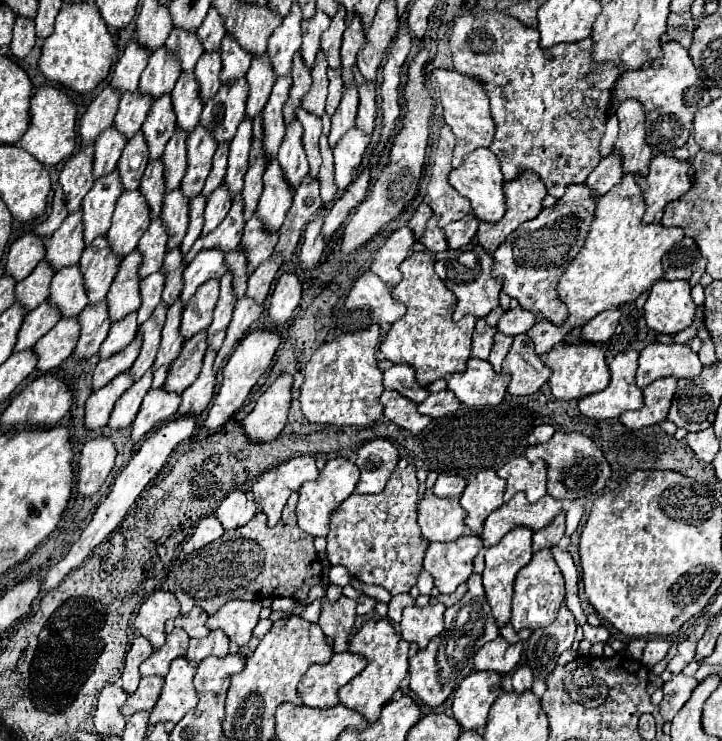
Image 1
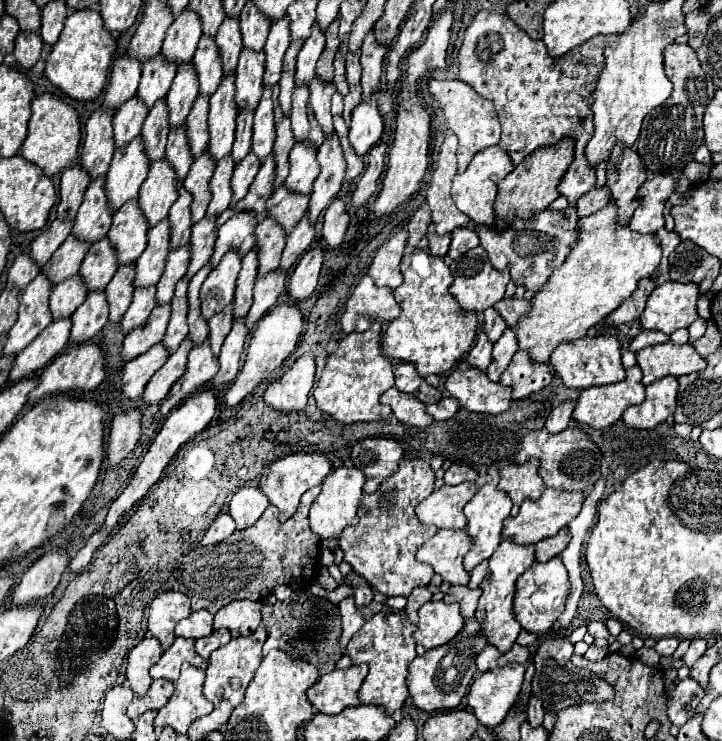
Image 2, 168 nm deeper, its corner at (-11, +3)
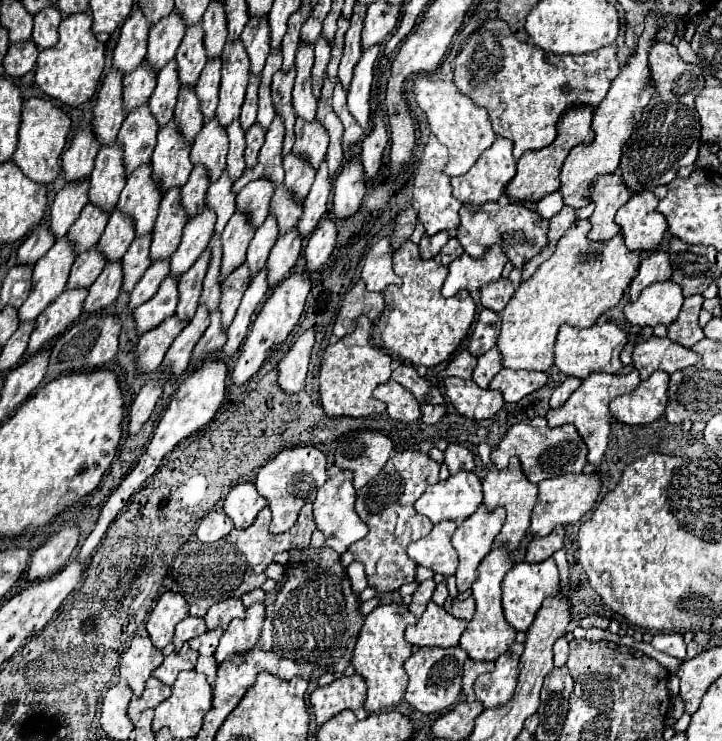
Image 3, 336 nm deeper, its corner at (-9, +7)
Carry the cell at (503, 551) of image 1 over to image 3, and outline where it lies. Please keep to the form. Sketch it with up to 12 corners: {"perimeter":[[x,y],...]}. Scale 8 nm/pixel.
{"perimeter":[[494,545],[472,583],[476,611],[460,645],[496,661],[516,639],[504,619],[502,579],[516,551]]}

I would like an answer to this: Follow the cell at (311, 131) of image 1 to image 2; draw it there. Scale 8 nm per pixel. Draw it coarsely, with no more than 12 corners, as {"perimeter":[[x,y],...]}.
{"perimeter":[[312,79],[310,105],[326,135],[332,133],[330,99],[336,87]]}

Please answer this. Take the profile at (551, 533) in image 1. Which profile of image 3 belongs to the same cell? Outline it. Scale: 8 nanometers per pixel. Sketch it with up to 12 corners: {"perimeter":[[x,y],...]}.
{"perimeter":[[566,529],[550,535],[528,545],[526,561],[540,563],[564,547]]}

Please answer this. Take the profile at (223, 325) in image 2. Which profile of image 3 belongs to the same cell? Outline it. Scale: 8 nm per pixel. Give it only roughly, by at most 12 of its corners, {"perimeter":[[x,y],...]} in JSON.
{"perimeter":[[240,265],[222,283],[222,329],[230,327],[250,273]]}

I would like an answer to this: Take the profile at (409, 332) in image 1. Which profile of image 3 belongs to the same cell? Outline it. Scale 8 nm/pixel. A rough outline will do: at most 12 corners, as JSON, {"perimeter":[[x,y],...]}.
{"perimeter":[[406,241],[384,289],[382,347],[414,367],[448,361],[474,321],[470,293]]}

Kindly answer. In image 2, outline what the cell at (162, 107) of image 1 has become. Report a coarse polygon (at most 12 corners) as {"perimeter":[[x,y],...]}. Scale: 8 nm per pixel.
{"perimeter":[[180,65],[166,95],[170,127],[186,121],[196,97],[192,65]]}

